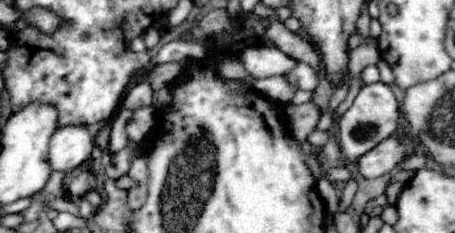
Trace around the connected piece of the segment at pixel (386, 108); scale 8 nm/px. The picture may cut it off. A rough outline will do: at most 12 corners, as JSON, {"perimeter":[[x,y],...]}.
{"perimeter":[[381,81],[363,85],[339,121],[357,161],[395,133],[399,105]]}

